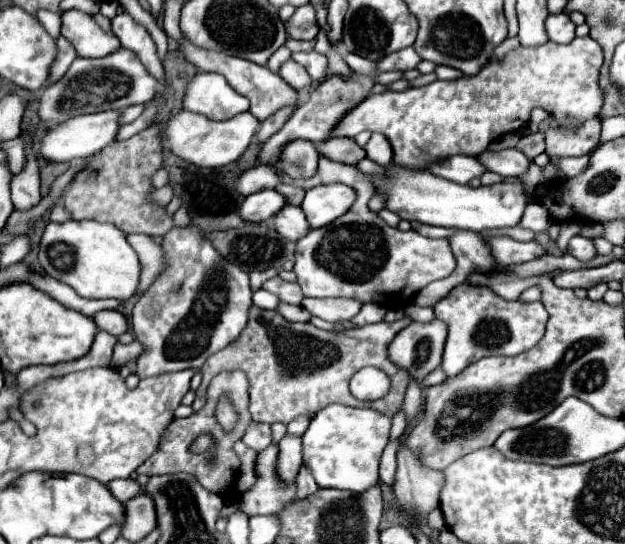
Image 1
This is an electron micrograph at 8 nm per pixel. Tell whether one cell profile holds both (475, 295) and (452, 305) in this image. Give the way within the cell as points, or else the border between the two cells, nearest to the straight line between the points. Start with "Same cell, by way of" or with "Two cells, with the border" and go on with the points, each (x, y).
Same cell, by way of (464, 300)

